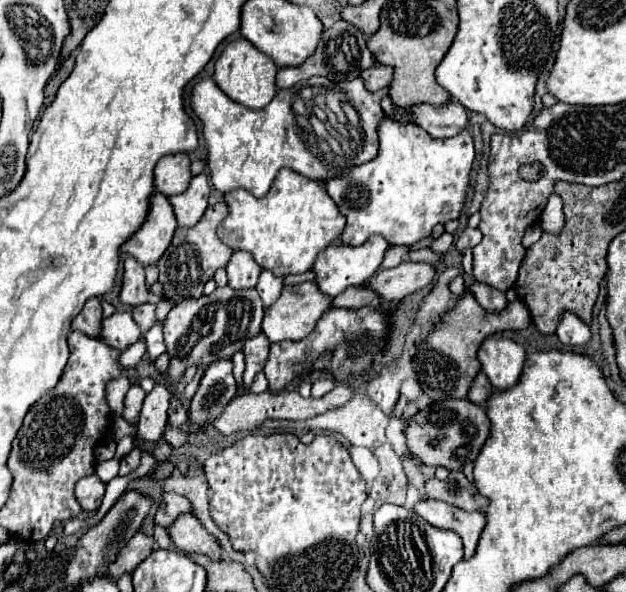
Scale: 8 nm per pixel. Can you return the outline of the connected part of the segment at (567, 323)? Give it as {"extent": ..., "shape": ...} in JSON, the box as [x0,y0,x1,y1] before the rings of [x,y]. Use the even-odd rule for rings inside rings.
{"extent":[556,313,590,347],"shape":[[[564,313],[556,335],[564,345],[580,347],[590,341],[590,329],[582,321],[578,321],[578,317],[572,313]]]}

